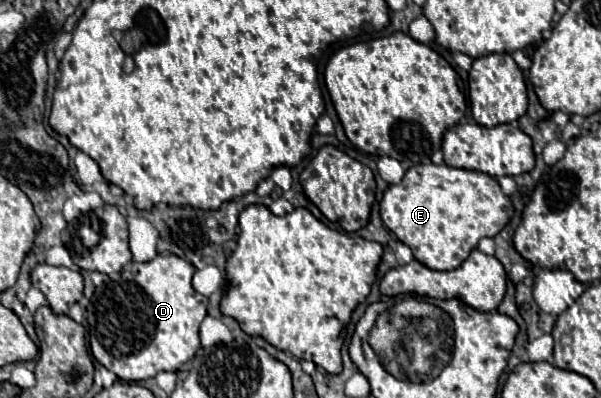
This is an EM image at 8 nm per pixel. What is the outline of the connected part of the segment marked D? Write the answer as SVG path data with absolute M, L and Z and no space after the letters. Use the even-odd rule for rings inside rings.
M157 255L151 261L131 261L117 275L109 277L95 293L87 307L89 345L93 357L113 371L123 381L143 381L155 377L159 371L177 371L183 363L193 359L199 343L199 325L207 315L207 297L191 287L195 267L177 255Z

